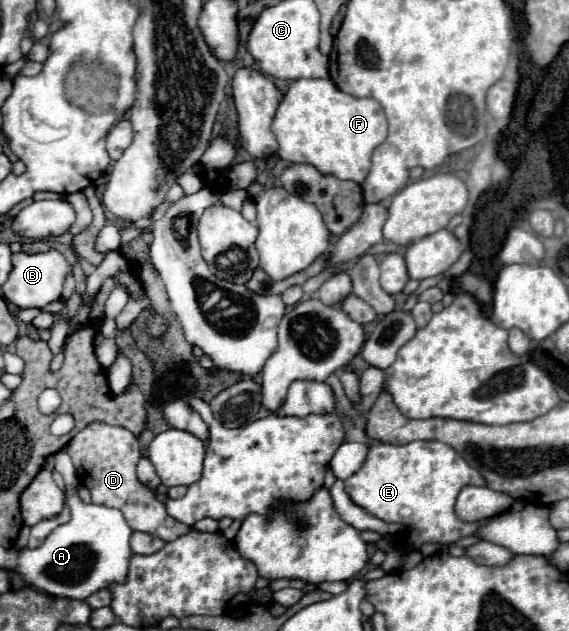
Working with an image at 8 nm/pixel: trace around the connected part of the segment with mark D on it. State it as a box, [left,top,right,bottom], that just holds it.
[68,421,190,541]

